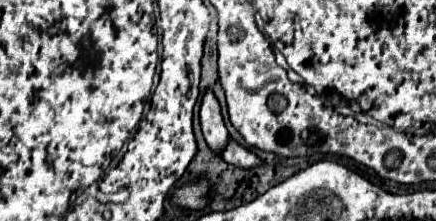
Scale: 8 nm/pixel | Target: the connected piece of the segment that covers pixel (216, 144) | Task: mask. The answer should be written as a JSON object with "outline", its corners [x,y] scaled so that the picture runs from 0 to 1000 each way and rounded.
{"outline":[[[484,412],[470,421],[456,520],[461,520],[461,575],[466,575],[466,611],[470,611],[475,656],[484,665],[484,683],[493,701],[507,701],[511,674],[521,665],[521,647],[525,647],[525,593],[511,557],[502,466],[498,466],[498,448]]]}

